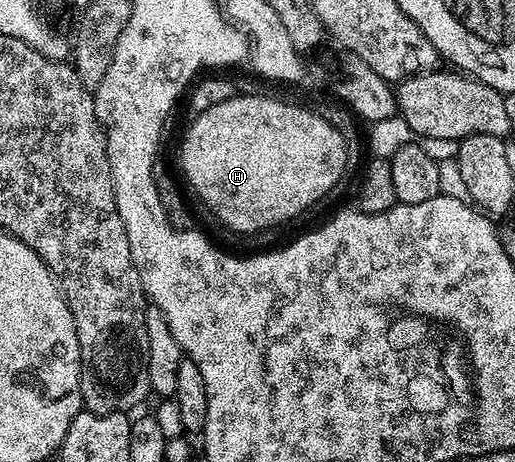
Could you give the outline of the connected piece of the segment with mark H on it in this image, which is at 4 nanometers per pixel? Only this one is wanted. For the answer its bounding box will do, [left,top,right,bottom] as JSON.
[180,94,350,234]

